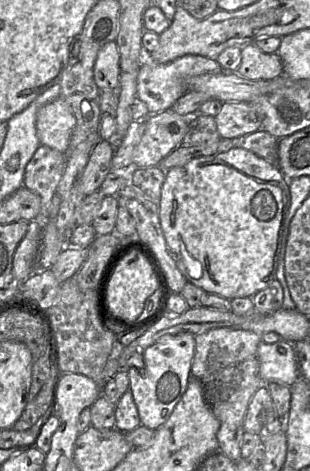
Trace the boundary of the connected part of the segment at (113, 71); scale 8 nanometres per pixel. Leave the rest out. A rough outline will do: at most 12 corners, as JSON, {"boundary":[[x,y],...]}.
{"boundary":[[115,41],[98,51],[93,77],[100,91],[117,90],[120,53]]}

